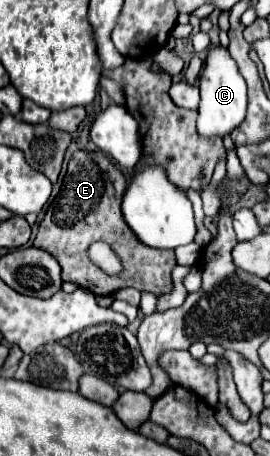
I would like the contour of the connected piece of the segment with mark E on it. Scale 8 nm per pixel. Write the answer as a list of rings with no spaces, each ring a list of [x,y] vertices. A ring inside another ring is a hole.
[[[75,152],[69,160],[69,168],[61,186],[61,192],[47,208],[39,232],[35,238],[35,246],[53,254],[61,268],[65,282],[79,282],[87,286],[97,296],[113,294],[121,288],[137,288],[141,292],[151,292],[155,296],[167,294],[173,290],[171,270],[175,268],[175,252],[149,248],[137,240],[133,230],[127,226],[121,214],[121,200],[127,188],[127,180],[123,172],[101,152]],[[75,214],[85,214],[75,218]],[[103,240],[111,246],[111,250],[119,256],[123,270],[117,276],[109,276],[101,272],[87,256],[87,250],[93,242]]]

